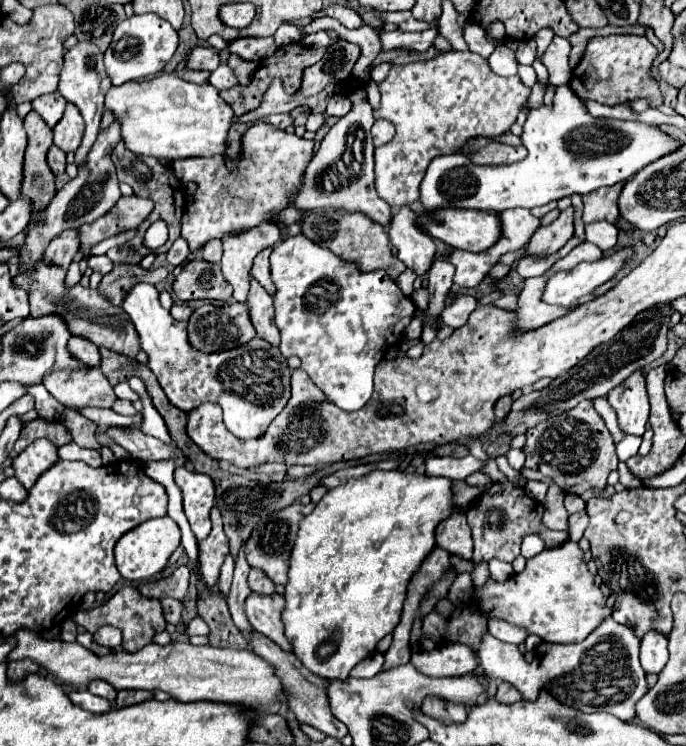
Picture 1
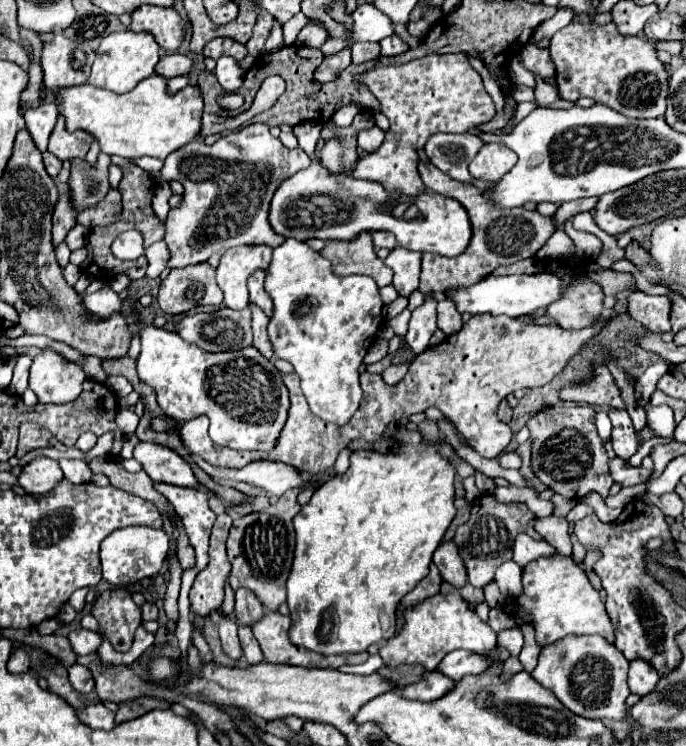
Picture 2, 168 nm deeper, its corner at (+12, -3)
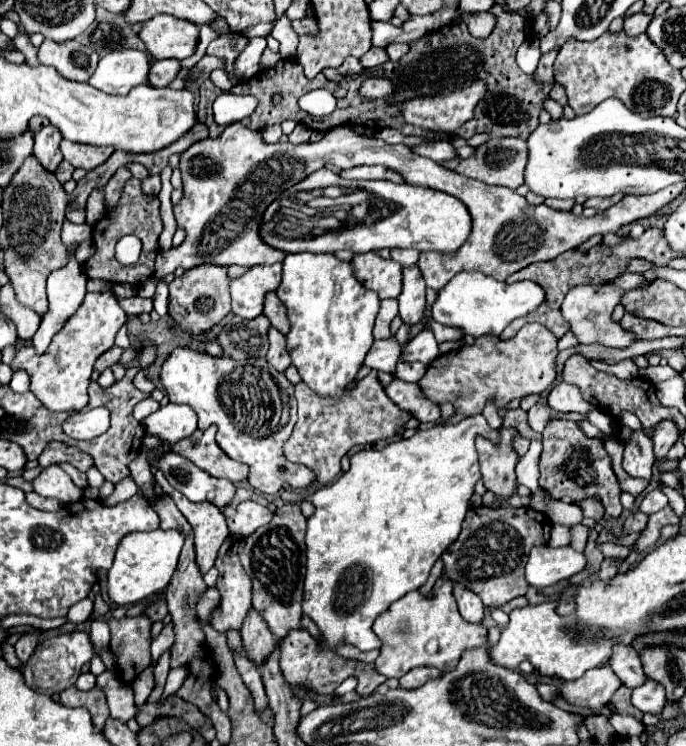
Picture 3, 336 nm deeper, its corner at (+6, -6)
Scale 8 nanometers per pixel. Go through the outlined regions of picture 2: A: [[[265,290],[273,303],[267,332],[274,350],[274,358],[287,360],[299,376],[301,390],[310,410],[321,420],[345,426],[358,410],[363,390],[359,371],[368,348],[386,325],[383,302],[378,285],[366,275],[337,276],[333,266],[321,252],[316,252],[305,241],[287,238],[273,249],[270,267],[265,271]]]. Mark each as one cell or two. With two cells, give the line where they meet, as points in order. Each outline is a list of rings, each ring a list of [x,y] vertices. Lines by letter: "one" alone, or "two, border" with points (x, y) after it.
A: one

